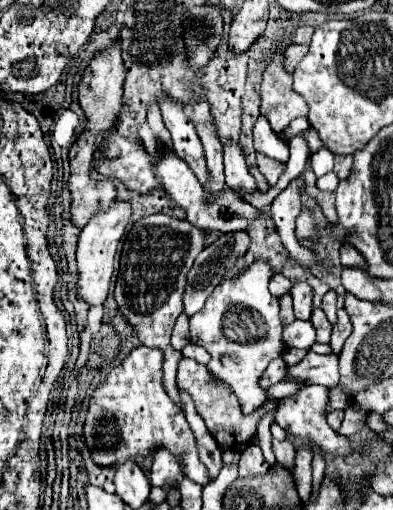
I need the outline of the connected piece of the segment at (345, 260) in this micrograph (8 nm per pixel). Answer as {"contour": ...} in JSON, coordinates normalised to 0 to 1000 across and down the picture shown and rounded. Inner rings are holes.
{"contour":[[[870,478],[865,488],[865,518],[870,524],[934,525],[934,516],[919,496],[888,478]]]}

